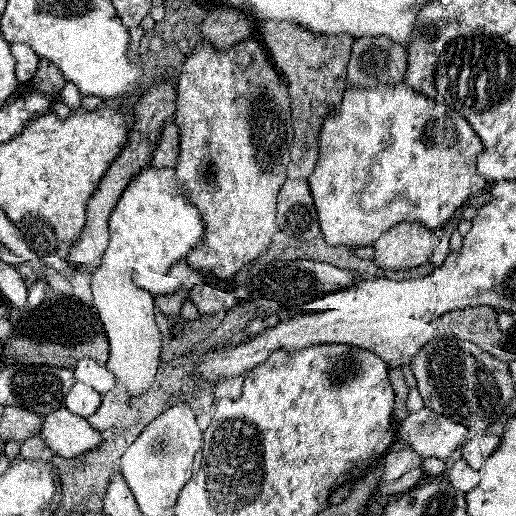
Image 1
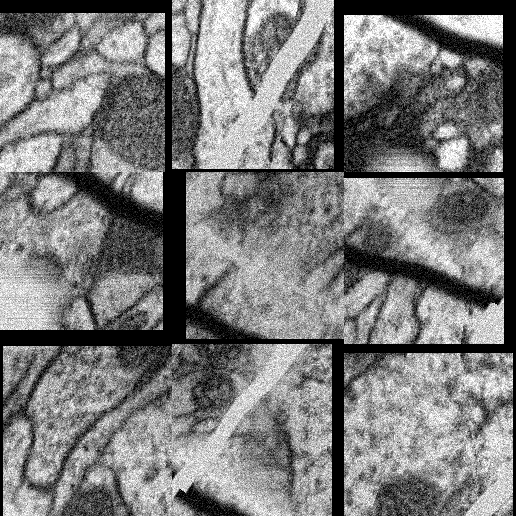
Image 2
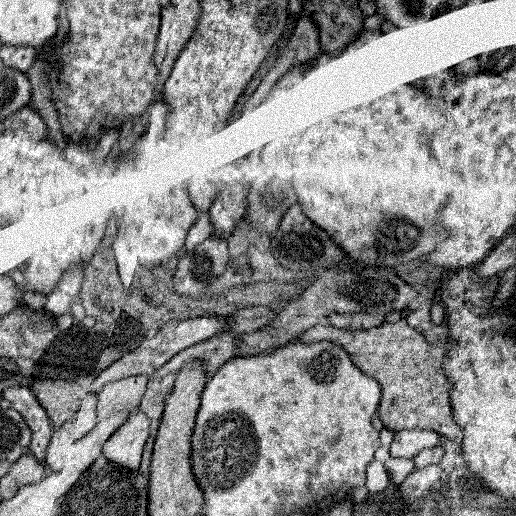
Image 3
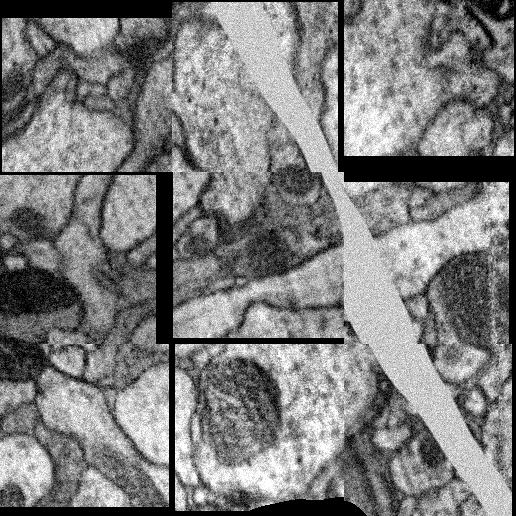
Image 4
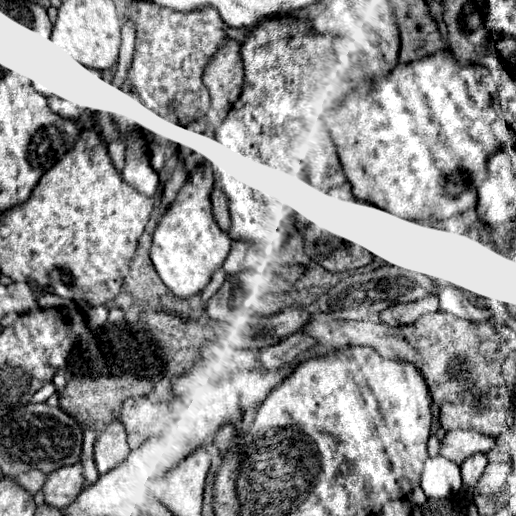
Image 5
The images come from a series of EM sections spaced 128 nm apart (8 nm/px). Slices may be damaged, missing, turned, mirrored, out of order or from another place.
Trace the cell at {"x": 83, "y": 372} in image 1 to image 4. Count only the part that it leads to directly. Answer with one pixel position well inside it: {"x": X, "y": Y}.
{"x": 73, "y": 343}

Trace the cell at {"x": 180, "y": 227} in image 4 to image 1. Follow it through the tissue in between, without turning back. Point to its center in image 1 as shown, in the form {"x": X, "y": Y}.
{"x": 171, "y": 305}

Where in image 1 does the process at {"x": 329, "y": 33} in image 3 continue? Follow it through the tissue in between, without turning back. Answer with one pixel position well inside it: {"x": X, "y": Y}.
{"x": 372, "y": 60}

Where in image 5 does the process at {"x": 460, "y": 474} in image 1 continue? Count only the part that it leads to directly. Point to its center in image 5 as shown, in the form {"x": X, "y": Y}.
{"x": 471, "y": 471}

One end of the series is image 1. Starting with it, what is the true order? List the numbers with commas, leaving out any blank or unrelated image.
1, 4, 5, 3, 2

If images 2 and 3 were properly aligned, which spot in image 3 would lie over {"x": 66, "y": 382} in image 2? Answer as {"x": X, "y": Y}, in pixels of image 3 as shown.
{"x": 202, "y": 52}

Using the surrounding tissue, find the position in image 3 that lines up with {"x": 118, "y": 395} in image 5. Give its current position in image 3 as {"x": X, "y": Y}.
{"x": 72, "y": 399}

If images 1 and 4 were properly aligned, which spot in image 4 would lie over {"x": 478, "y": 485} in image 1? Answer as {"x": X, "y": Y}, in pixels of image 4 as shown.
{"x": 496, "y": 418}

